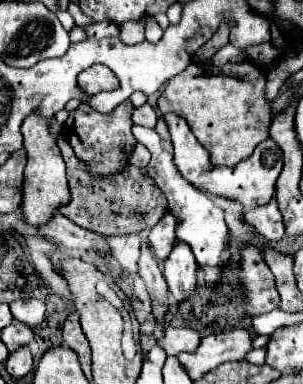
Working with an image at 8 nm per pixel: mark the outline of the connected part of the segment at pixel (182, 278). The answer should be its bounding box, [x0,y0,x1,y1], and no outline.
[162,241,198,303]

